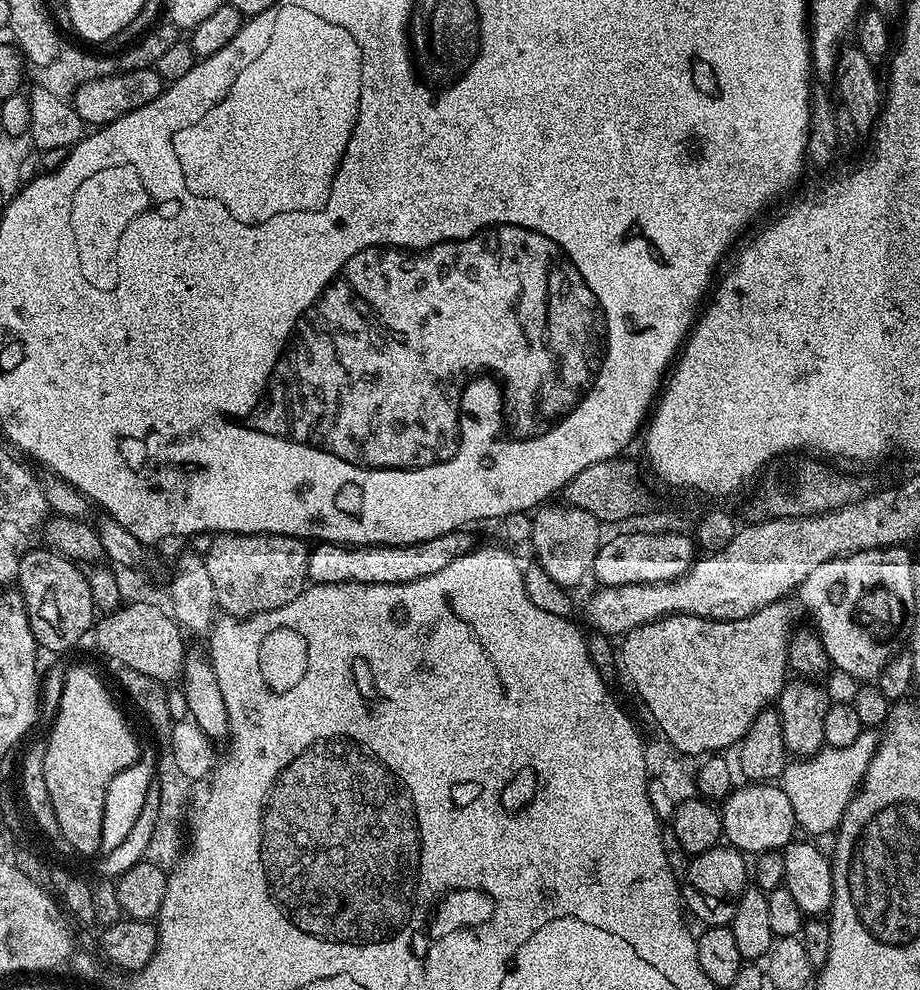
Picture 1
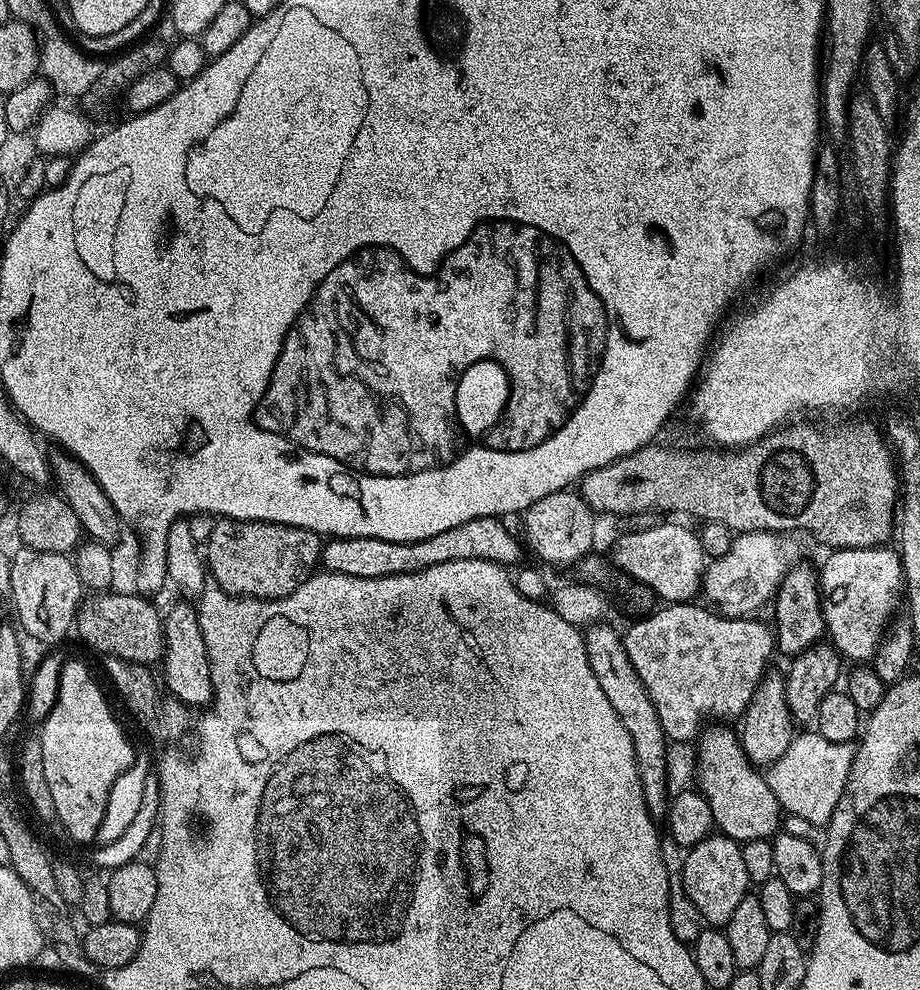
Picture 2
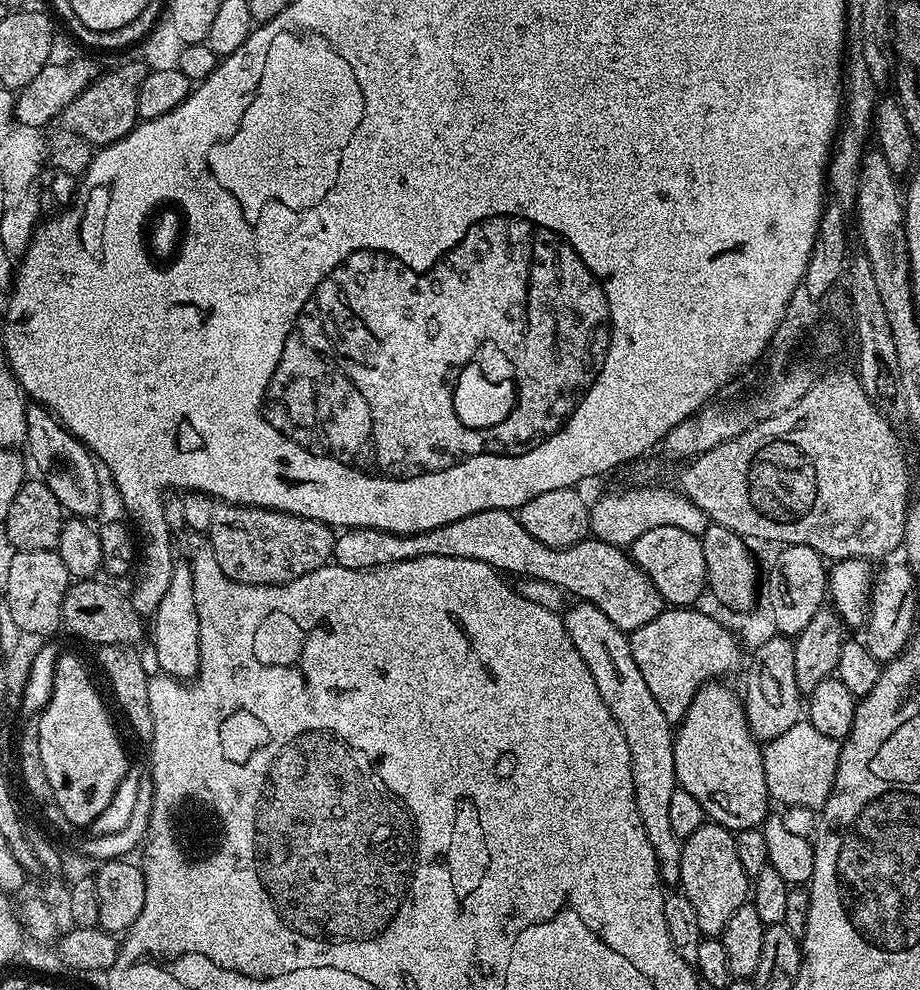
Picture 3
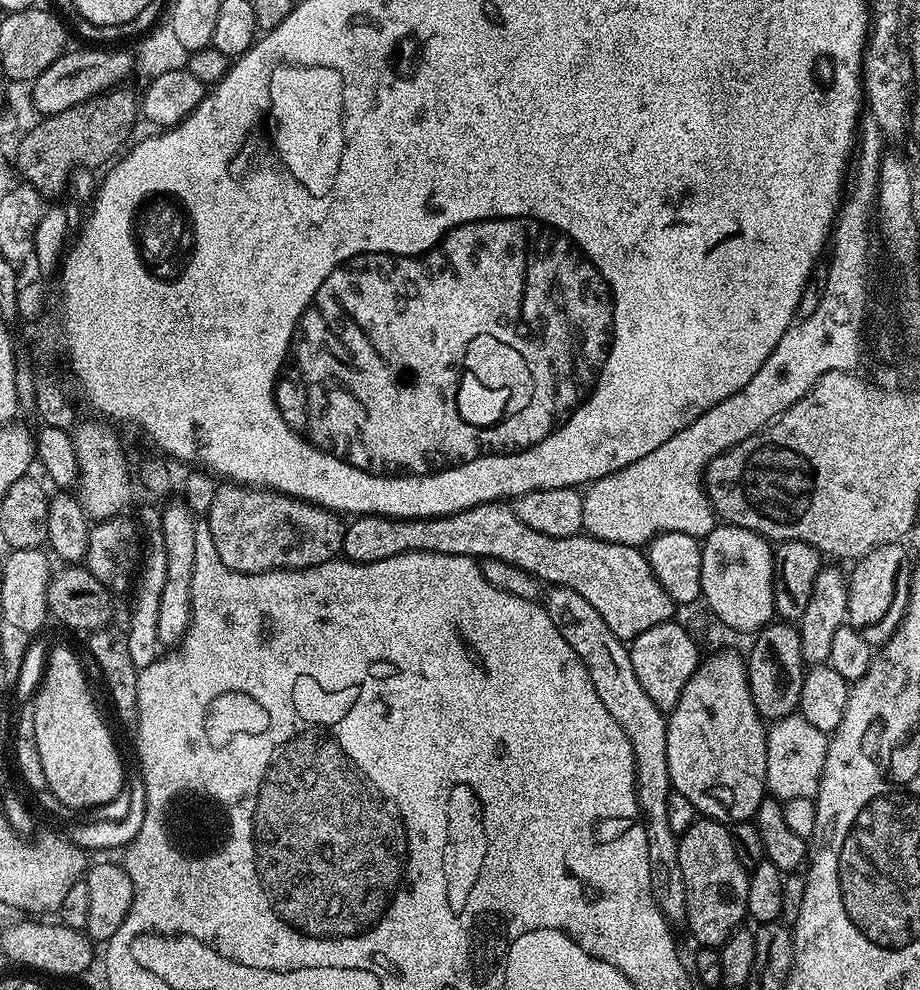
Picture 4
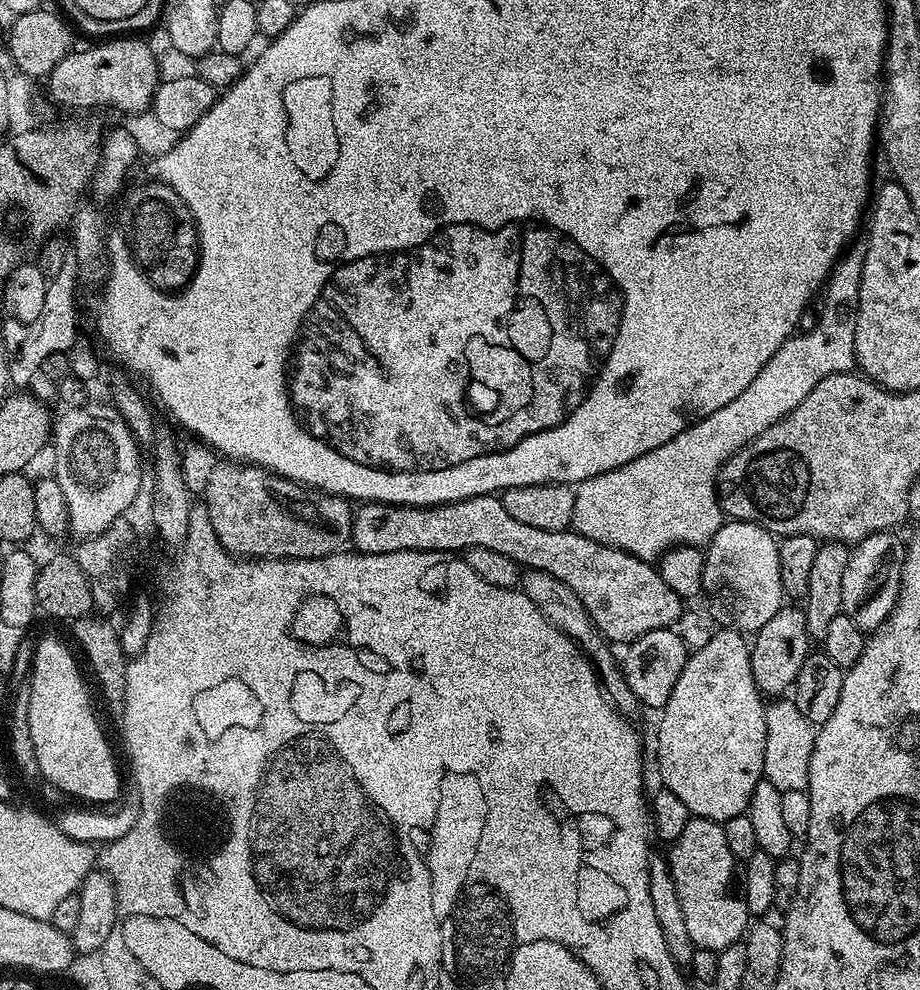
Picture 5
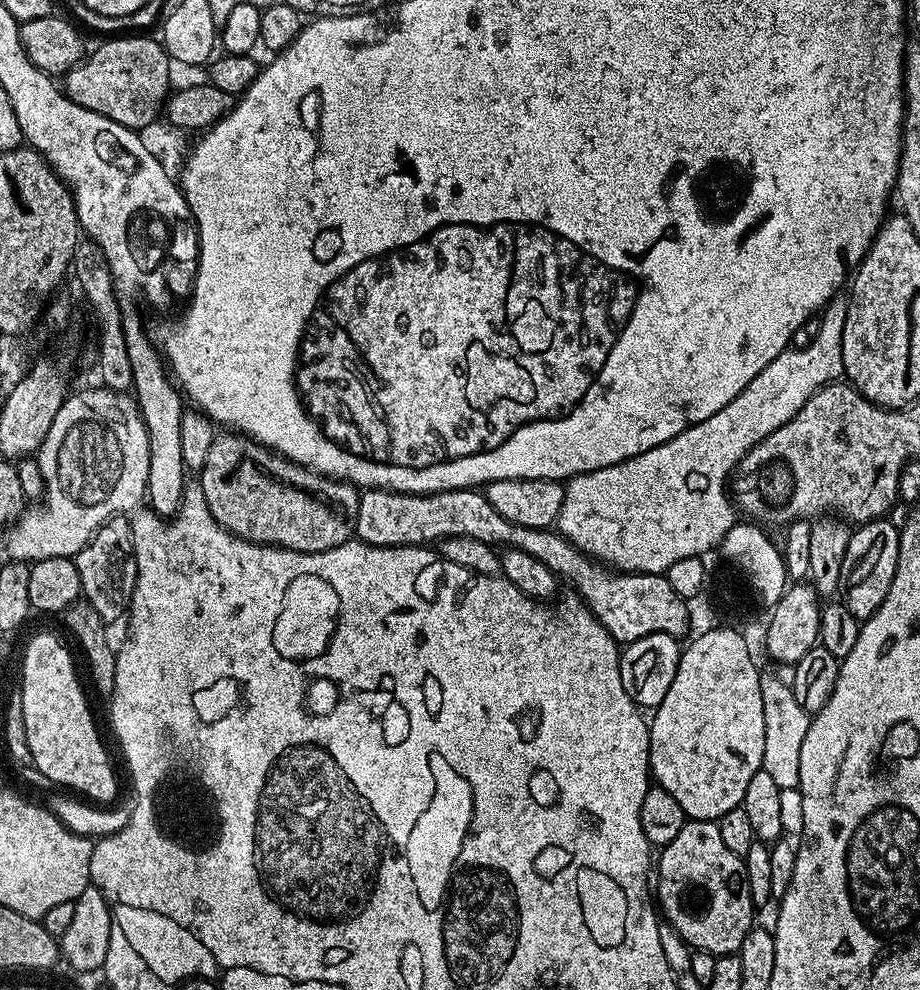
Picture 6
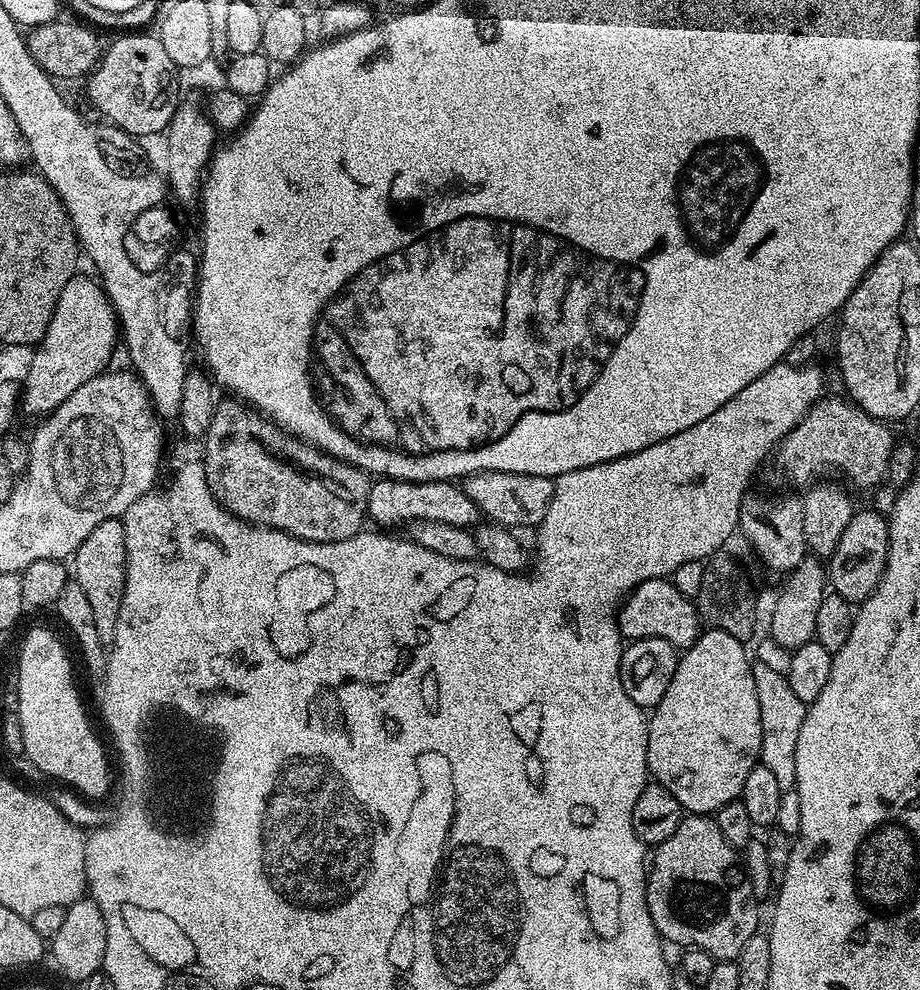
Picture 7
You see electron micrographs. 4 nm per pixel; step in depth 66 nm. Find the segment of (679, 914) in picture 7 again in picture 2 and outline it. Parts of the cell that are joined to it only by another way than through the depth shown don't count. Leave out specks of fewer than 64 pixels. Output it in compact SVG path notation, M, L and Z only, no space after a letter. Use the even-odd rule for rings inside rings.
M713 834L687 849L685 856L688 857L684 860L684 892L689 902L700 911L705 925L727 925L738 902L742 902L742 898L750 892L741 845L726 835Z

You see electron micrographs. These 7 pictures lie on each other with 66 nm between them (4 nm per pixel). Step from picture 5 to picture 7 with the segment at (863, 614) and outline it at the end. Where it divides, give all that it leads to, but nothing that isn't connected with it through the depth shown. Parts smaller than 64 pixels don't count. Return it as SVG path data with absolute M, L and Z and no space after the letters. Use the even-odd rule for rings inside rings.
M872 508L853 511L850 524L842 530L838 546L826 560L826 580L831 591L850 602L863 602L878 586L888 557L888 517Z

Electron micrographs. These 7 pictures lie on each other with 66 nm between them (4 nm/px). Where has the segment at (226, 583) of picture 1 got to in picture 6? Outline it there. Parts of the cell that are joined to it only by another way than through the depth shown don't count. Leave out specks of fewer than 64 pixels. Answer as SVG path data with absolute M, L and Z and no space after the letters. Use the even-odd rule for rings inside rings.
M232 430L223 434L225 436L214 436L206 462L198 471L198 483L206 498L206 506L210 506L210 514L214 514L217 522L228 532L255 544L272 544L276 548L299 552L334 550L334 546L342 546L353 539L360 501L360 492L355 484L304 468L271 448L257 444L247 434L237 434Z

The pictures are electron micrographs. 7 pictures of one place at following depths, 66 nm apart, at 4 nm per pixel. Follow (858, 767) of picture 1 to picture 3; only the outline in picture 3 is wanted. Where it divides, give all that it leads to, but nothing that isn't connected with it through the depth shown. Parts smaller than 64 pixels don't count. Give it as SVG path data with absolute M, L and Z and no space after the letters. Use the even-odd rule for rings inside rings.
M801 718L786 734L767 741L763 745L764 773L768 795L780 804L789 804L792 808L823 809L834 786L838 770L841 741L826 738L819 730Z

